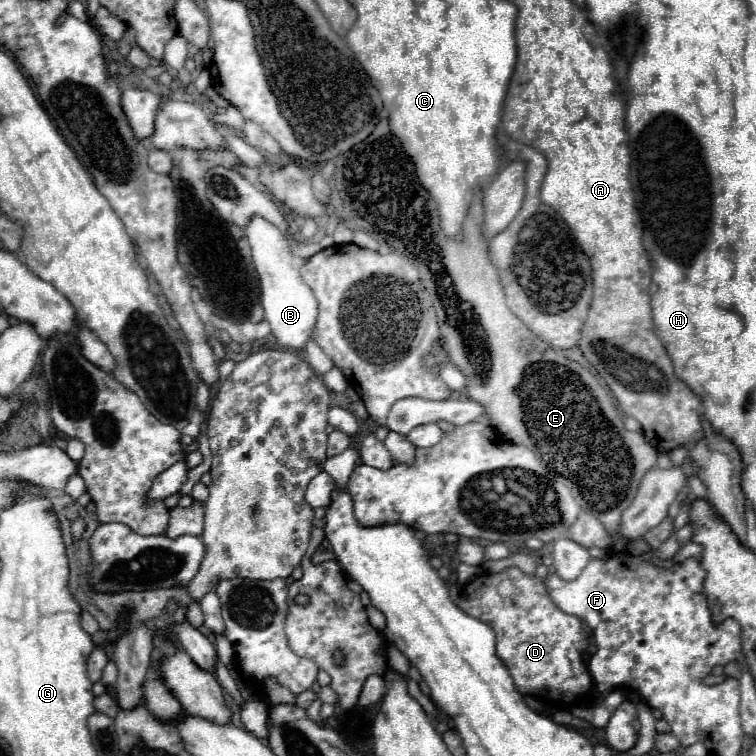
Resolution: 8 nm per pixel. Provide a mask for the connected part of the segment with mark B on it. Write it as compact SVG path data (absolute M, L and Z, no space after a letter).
M252 216L246 226L246 236L252 248L252 262L260 278L260 300L264 308L264 320L270 324L272 334L276 336L280 346L304 348L316 324L318 304L310 288L300 278L300 262L296 262L296 256L292 254L284 232L262 216Z

